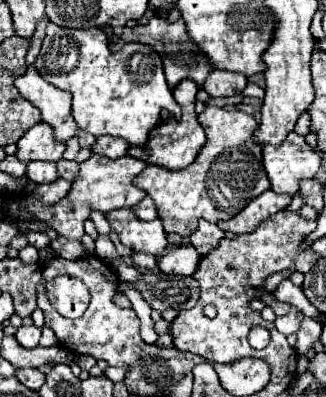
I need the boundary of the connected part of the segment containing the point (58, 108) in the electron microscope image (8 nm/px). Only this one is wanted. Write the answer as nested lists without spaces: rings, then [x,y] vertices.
[[[34,67],[22,77],[16,77],[16,89],[26,101],[30,101],[42,113],[42,121],[54,129],[54,139],[66,143],[78,133],[78,125],[72,119],[72,93],[60,91],[44,81]]]

